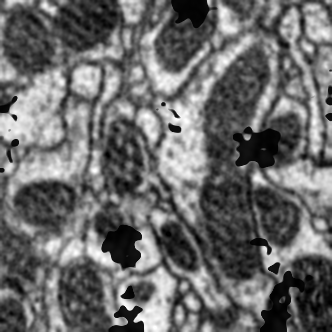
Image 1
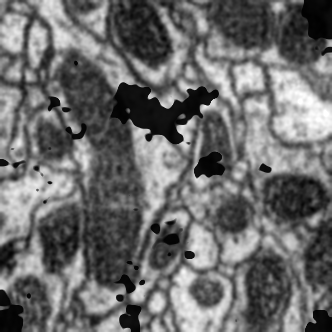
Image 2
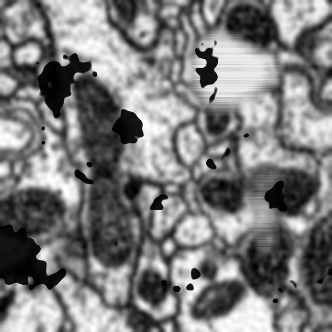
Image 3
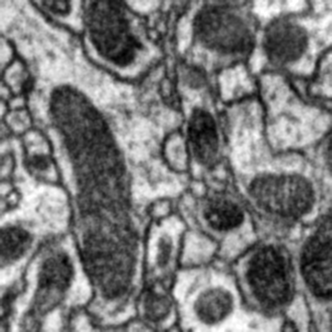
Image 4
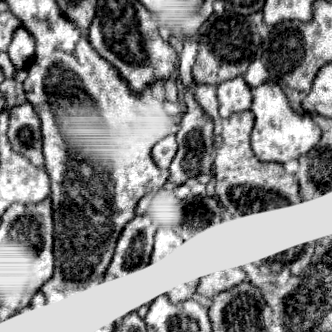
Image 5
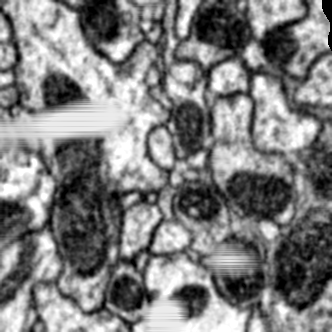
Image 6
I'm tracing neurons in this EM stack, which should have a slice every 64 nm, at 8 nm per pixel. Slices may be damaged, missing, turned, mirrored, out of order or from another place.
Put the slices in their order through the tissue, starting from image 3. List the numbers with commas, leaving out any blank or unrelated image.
3, 6, 4, 5, 2, 1

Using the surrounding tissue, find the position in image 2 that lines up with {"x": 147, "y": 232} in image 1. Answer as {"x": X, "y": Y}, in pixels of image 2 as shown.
{"x": 195, "y": 234}

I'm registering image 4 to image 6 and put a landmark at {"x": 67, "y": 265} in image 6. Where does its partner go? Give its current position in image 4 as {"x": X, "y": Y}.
{"x": 94, "y": 281}

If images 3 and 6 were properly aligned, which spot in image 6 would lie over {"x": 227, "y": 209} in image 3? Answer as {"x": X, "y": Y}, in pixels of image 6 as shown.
{"x": 201, "y": 214}

